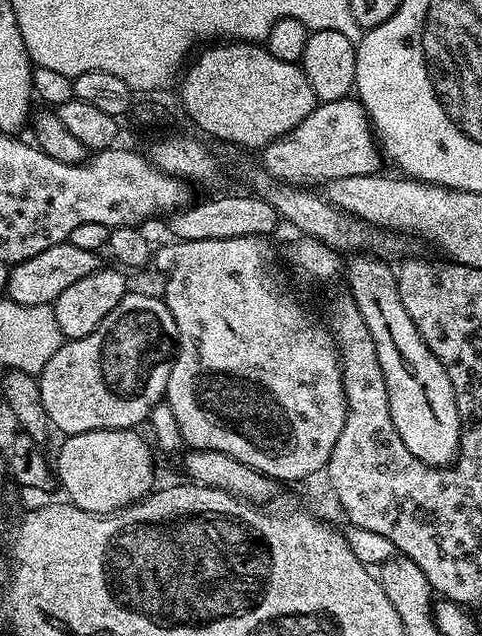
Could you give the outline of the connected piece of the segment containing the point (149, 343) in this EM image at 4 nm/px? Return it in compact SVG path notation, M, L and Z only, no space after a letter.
M126 292L115 311L111 311L91 335L66 340L41 370L39 384L50 426L61 435L137 427L156 405L162 404L176 351L177 324L164 300L149 293Z

